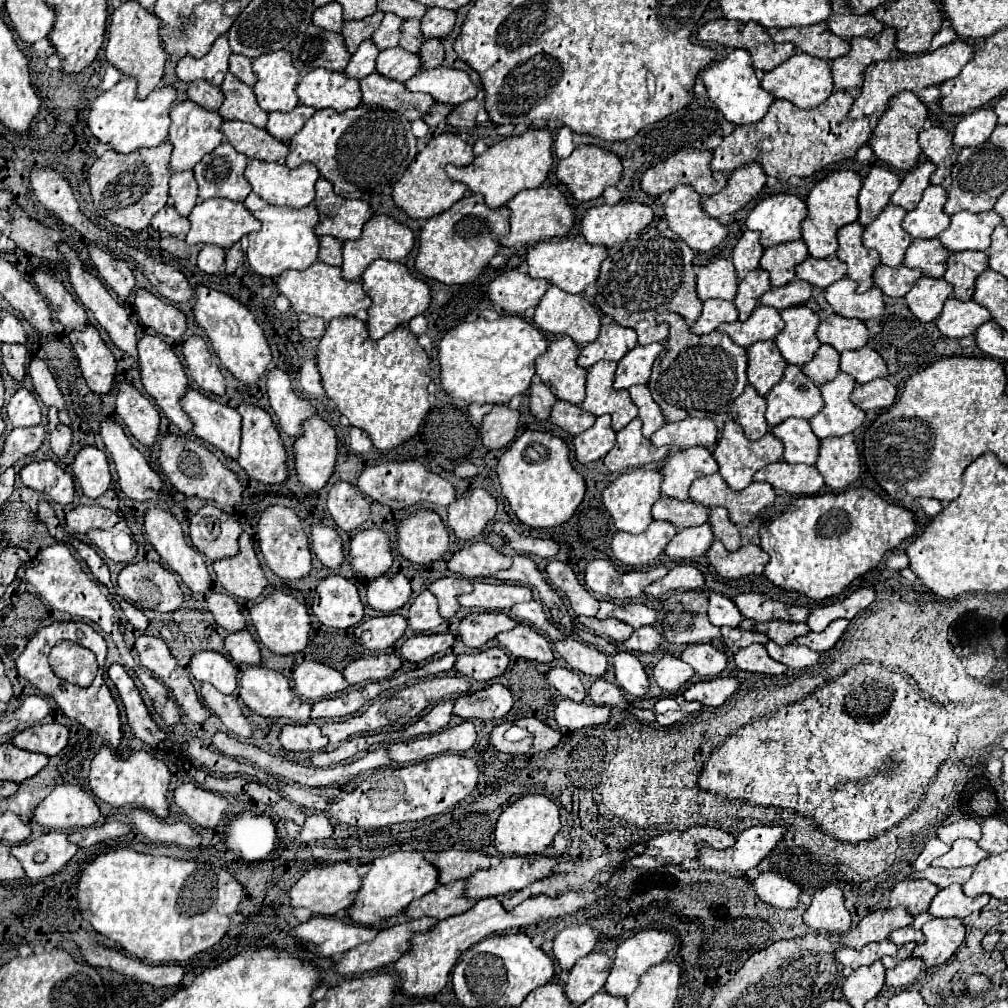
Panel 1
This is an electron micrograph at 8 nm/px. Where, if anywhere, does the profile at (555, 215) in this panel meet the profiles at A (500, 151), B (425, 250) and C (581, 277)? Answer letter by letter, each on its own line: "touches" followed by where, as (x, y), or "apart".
A: touches (524, 189)
B: touches (509, 226)
C: touches (550, 239)

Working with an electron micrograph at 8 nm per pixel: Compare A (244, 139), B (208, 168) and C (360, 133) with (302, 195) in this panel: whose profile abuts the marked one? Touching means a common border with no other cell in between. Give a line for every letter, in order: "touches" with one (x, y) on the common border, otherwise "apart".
A: touches (267, 161)
B: touches (246, 177)
C: touches (303, 164)

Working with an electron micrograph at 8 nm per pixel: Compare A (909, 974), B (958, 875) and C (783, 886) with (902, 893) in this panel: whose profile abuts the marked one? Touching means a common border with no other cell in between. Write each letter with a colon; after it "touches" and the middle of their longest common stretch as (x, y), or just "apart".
A: apart
B: touches (928, 880)
C: apart

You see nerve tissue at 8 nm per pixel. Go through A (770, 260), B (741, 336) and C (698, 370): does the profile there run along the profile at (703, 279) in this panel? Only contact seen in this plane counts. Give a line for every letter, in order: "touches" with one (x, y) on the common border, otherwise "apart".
A: apart
B: apart
C: apart

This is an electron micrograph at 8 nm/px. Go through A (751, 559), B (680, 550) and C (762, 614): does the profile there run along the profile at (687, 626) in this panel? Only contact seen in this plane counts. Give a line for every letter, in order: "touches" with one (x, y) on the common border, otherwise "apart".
A: apart
B: apart
C: apart

